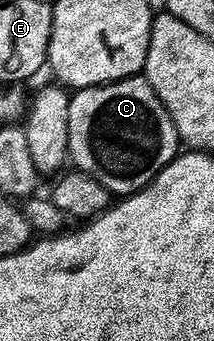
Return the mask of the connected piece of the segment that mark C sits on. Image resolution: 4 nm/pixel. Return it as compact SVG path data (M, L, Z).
M144 76L121 78L118 82L106 82L102 86L83 86L75 89L70 94L70 107L68 108L68 148L70 149L69 161L77 169L81 170L83 174L91 174L96 180L100 180L100 184L104 184L104 188L108 188L111 195L114 196L134 194L140 188L144 188L180 153L180 143L176 128L172 124L172 120L168 116L164 104L156 96L152 84L148 84L148 80Z

